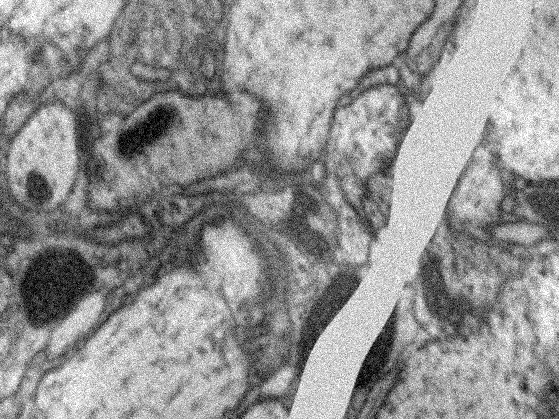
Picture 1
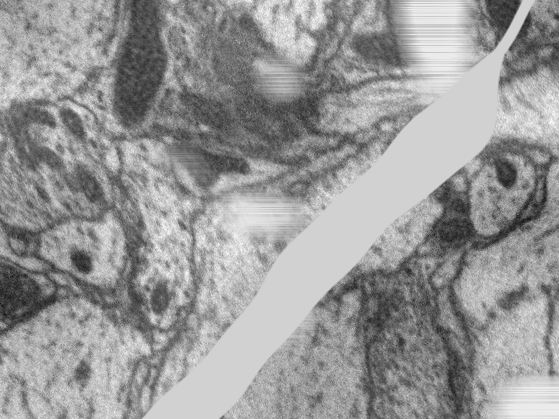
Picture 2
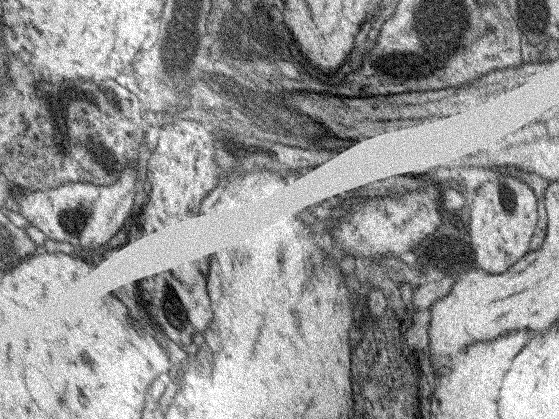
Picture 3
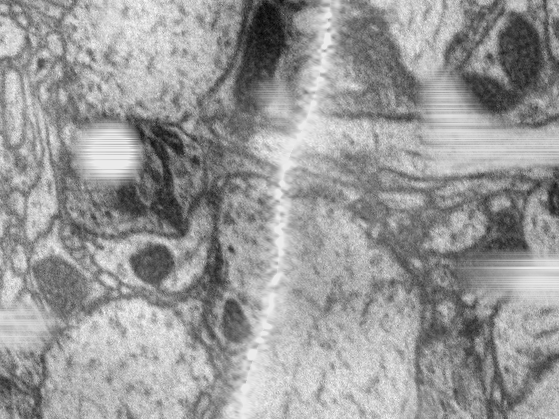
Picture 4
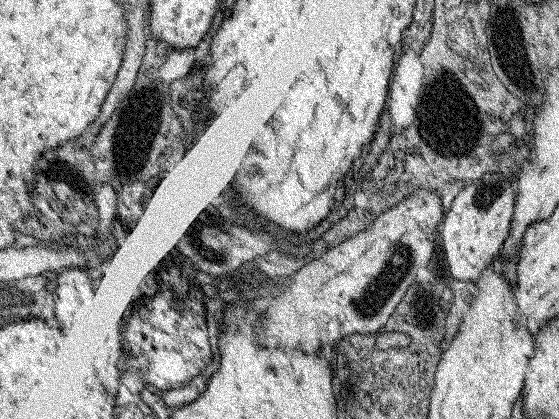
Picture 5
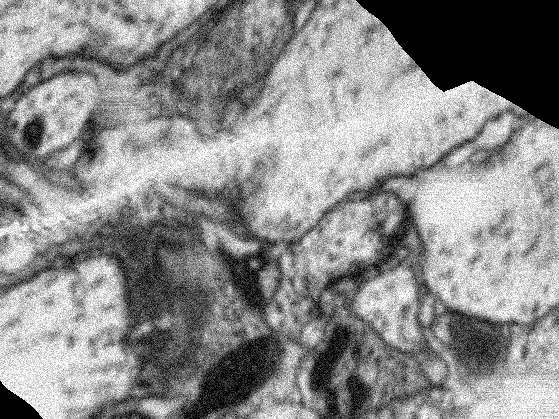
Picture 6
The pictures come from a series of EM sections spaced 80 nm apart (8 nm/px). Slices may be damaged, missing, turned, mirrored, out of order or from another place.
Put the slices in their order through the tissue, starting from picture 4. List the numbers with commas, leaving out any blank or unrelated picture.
4, 3, 2, 6, 1, 5

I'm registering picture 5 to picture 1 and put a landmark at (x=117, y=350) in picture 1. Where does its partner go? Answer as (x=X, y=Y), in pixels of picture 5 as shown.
(x=367, y=67)

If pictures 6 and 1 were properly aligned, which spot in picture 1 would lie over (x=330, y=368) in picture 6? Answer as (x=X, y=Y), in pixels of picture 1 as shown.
(x=434, y=289)

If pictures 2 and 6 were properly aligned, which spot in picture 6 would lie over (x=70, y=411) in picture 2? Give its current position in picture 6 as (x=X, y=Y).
(x=524, y=202)

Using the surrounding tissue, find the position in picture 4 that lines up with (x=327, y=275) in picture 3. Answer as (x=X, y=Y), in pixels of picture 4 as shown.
(x=392, y=282)

